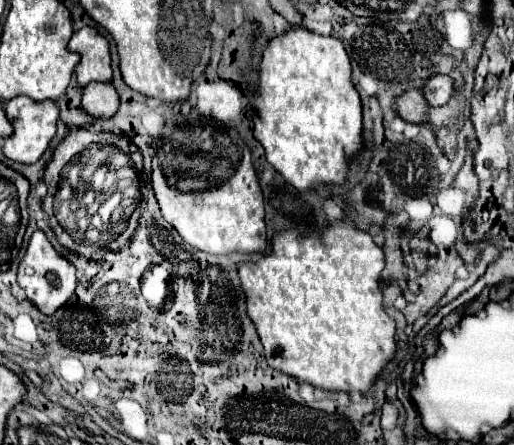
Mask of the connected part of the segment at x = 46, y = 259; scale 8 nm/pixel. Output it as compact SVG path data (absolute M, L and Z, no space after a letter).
M36 231L18 267L18 285L24 289L26 299L32 301L44 315L52 315L72 299L76 283L78 281L74 275L74 265L50 245L50 241L42 231Z

